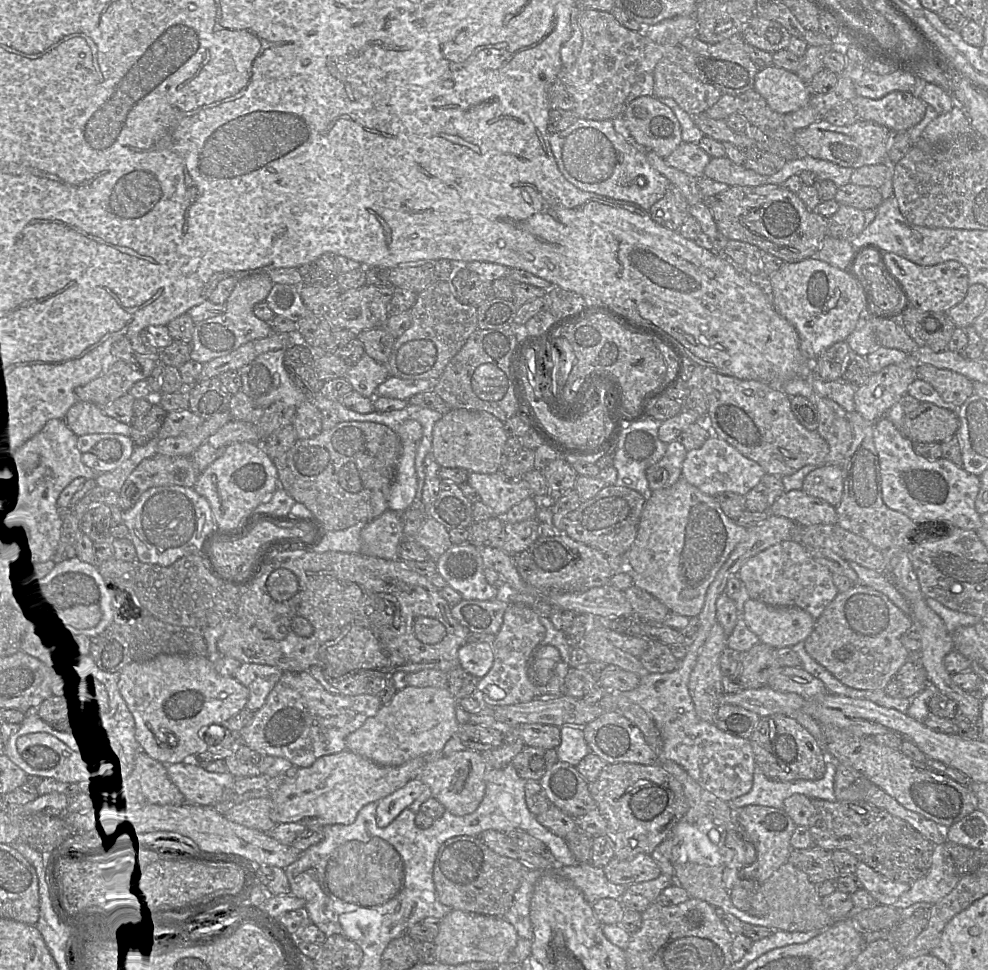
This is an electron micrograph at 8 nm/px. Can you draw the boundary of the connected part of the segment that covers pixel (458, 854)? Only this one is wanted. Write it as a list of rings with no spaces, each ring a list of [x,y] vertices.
[[[458,836],[440,847],[434,863],[433,881],[439,901],[452,910],[503,917],[529,870],[534,869],[495,853],[479,837]]]

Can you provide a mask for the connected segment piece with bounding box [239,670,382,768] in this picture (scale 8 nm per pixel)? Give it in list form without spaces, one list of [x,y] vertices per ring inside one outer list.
[[[285,671],[268,694],[264,705],[254,712],[252,720],[239,731],[243,744],[262,756],[276,756],[288,759],[295,768],[311,766],[318,758],[346,750],[346,738],[374,716],[382,703],[378,695],[355,696],[336,695],[328,692],[310,674],[304,671]]]

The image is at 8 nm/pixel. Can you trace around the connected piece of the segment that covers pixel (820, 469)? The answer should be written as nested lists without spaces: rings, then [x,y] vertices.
[[[827,464],[816,467],[804,478],[802,490],[834,507],[838,506],[844,490],[842,467]]]

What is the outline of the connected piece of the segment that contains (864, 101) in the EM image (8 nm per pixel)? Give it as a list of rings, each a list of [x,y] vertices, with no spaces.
[[[893,91],[879,99],[856,96],[850,100],[859,119],[888,128],[893,133],[909,131],[922,121],[927,103],[911,92]]]

